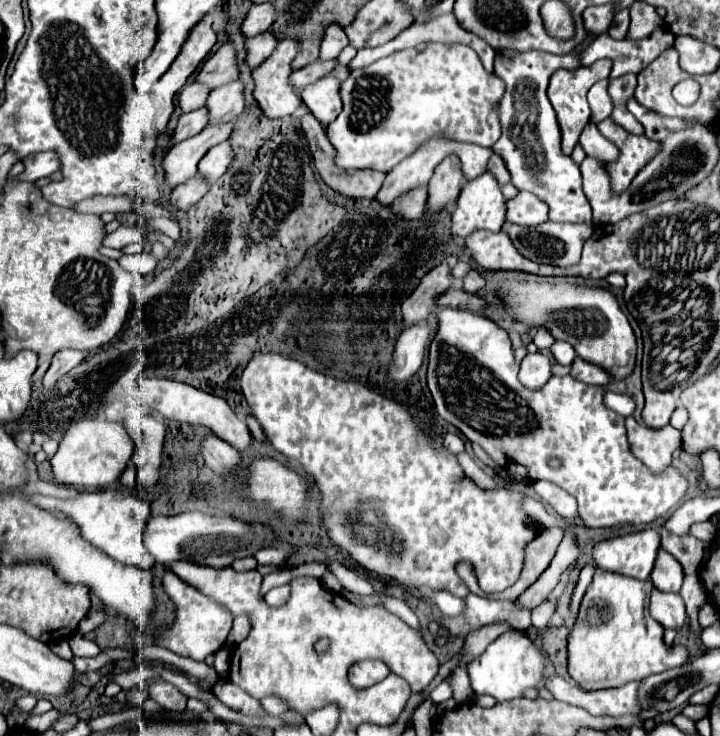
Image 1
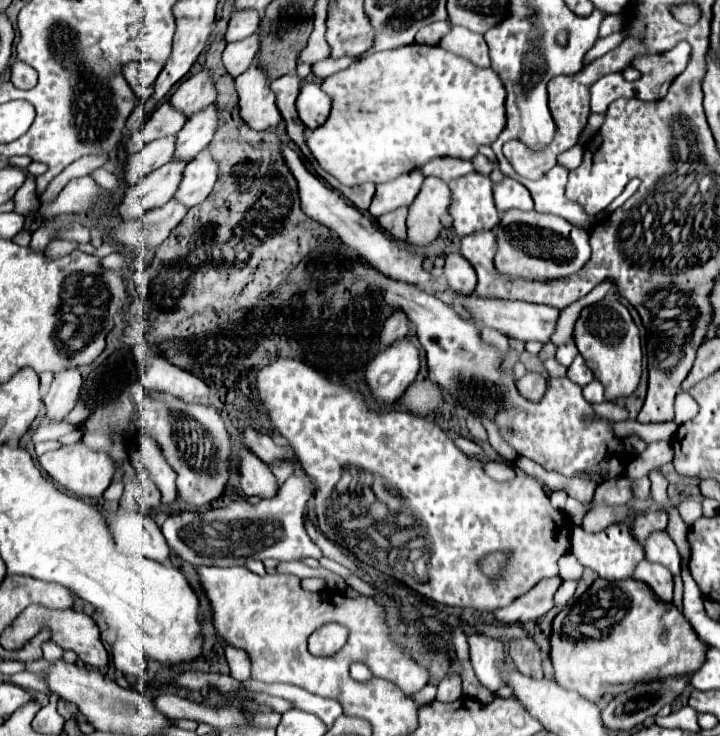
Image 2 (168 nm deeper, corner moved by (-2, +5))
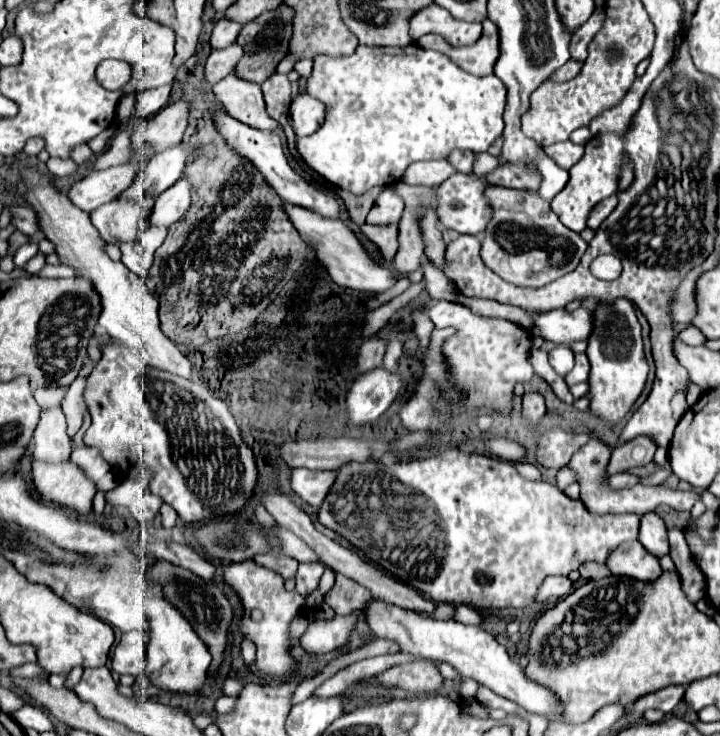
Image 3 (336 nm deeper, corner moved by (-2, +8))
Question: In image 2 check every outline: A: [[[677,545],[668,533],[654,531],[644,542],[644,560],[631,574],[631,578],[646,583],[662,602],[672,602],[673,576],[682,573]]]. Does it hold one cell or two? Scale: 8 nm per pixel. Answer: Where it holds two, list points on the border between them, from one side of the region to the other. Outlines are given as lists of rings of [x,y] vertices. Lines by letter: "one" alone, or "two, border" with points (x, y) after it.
A: two, border (644, 559), (647, 558), (652, 562), (660, 563), (673, 575)

